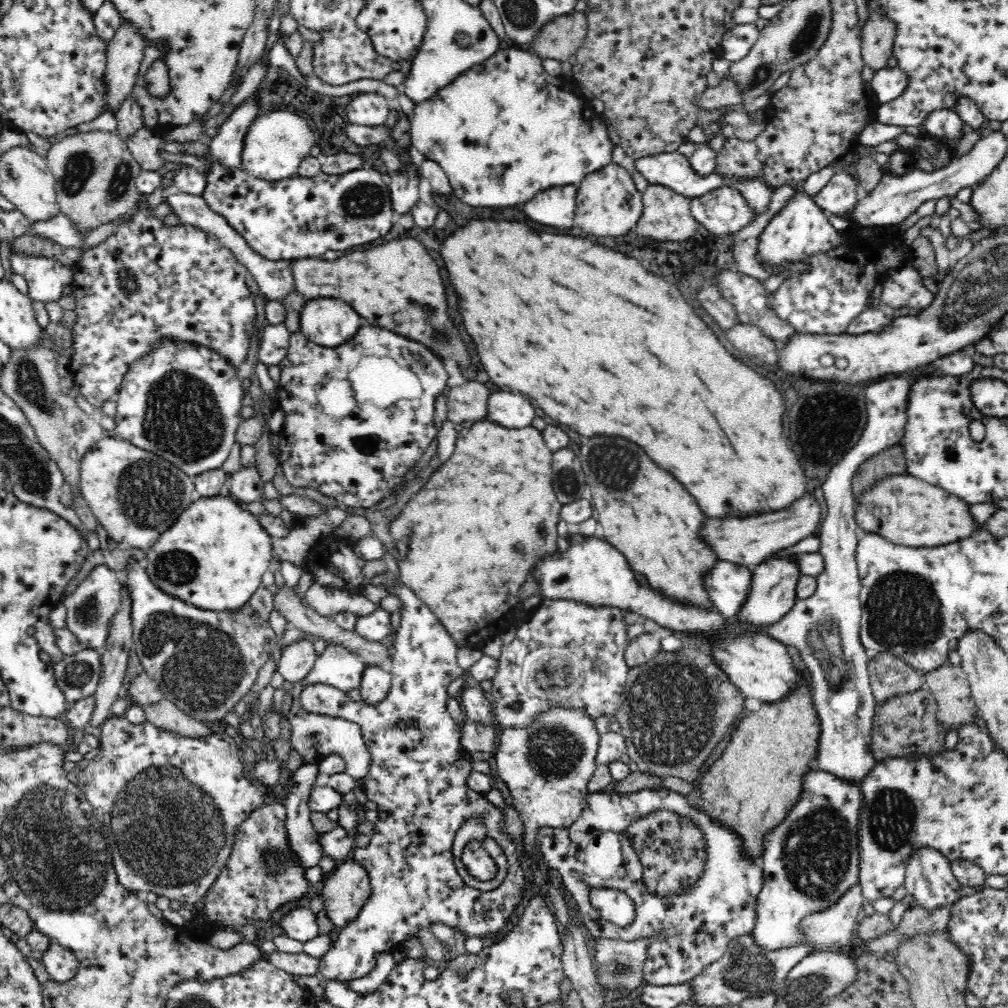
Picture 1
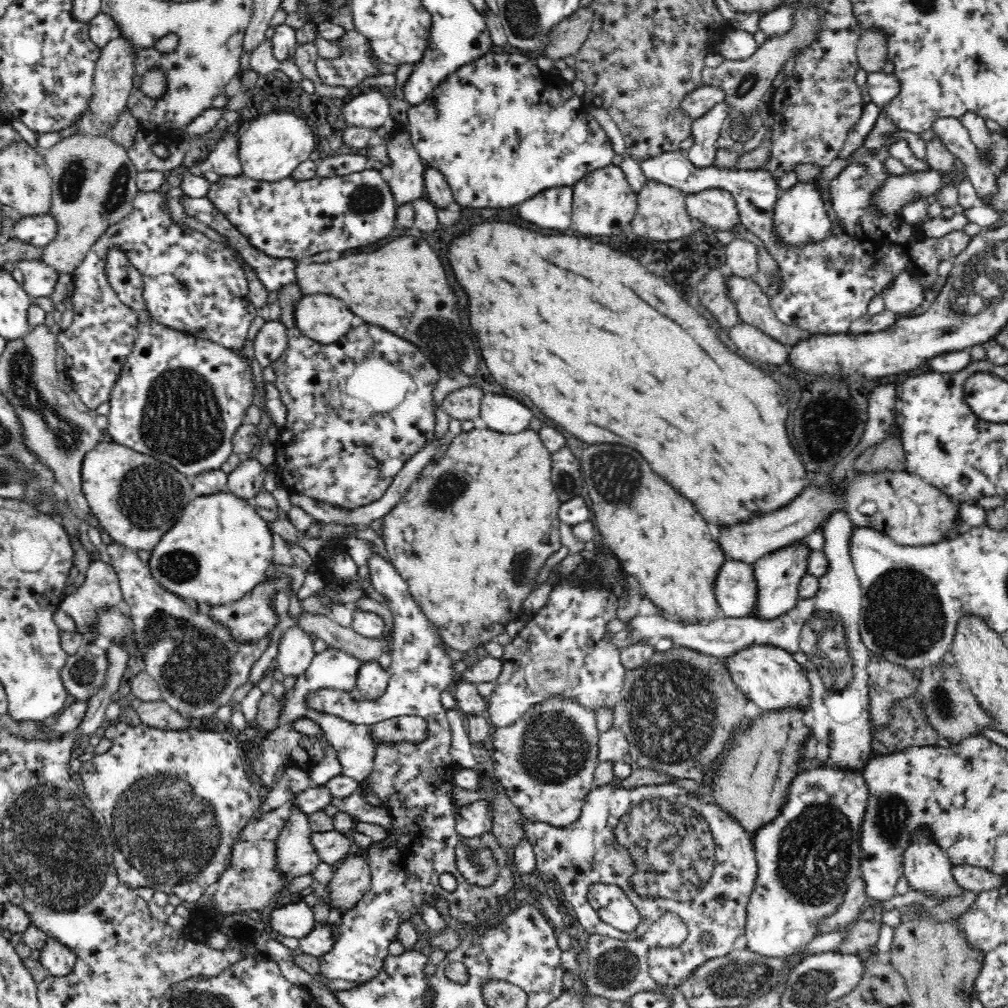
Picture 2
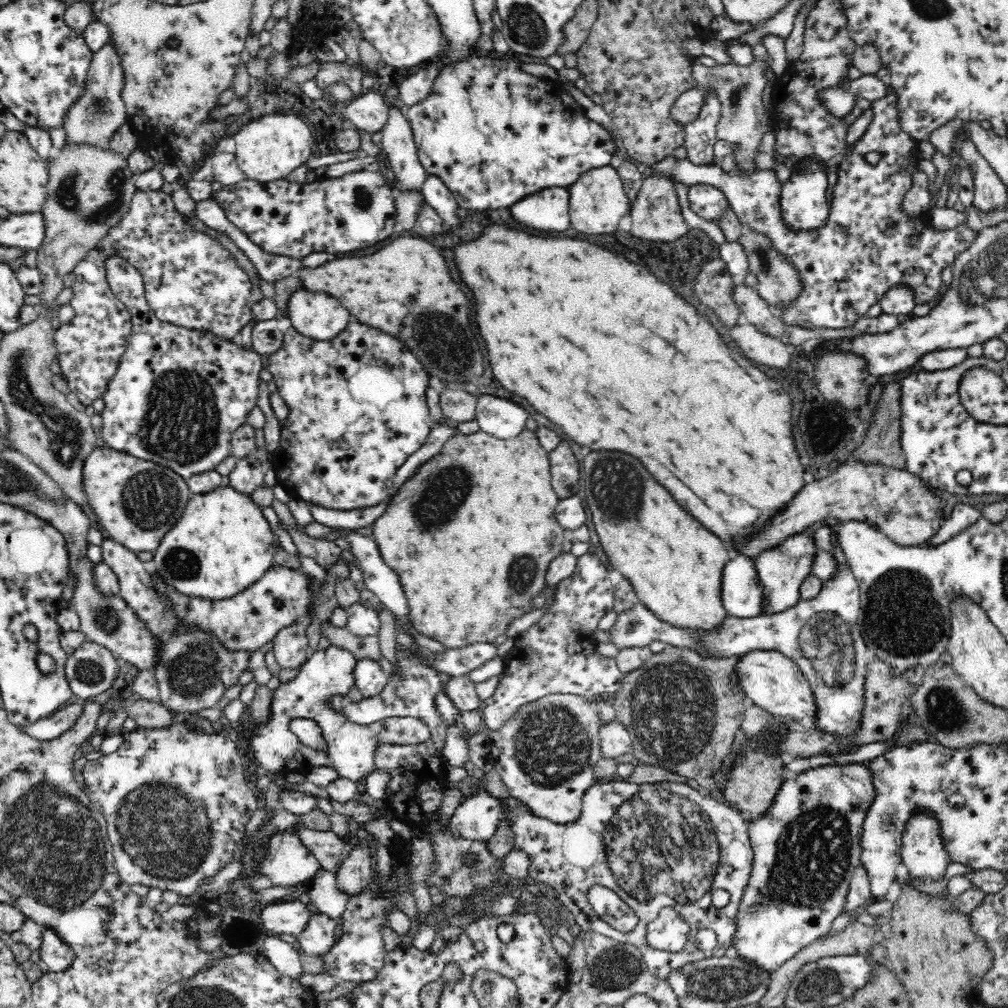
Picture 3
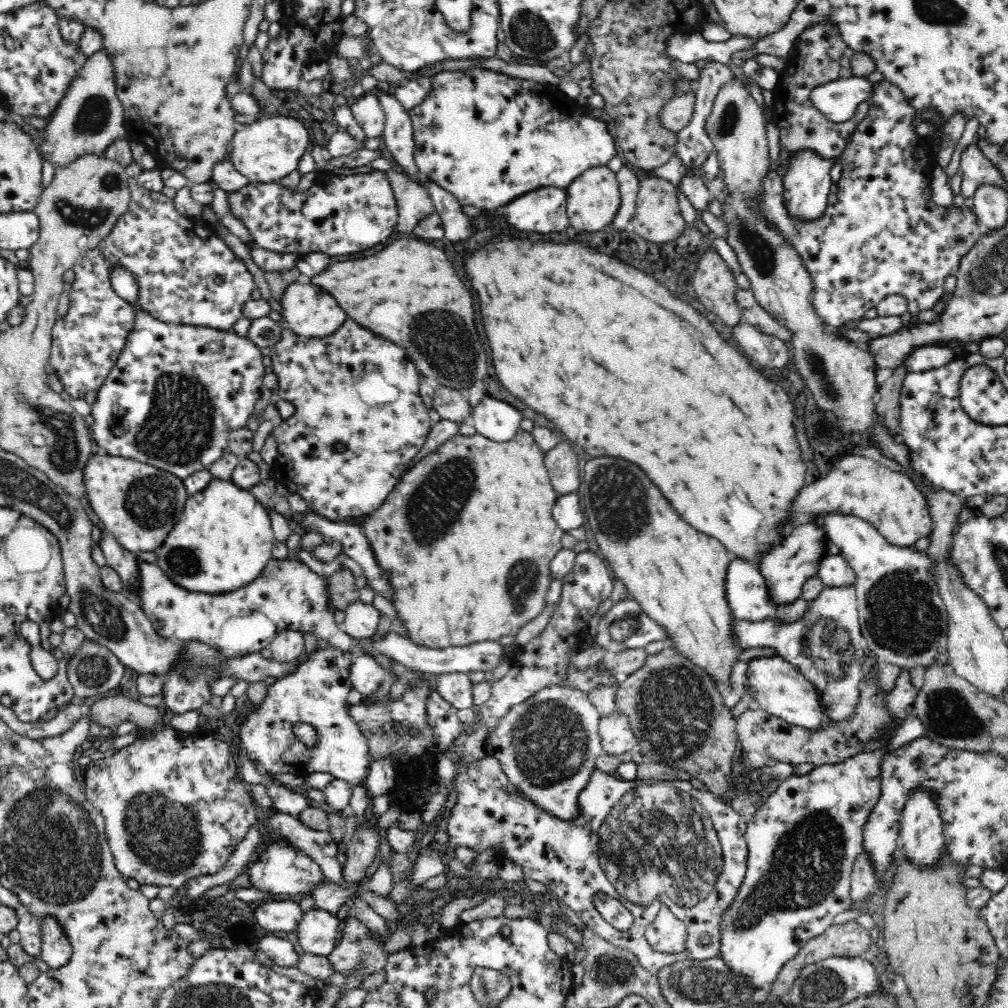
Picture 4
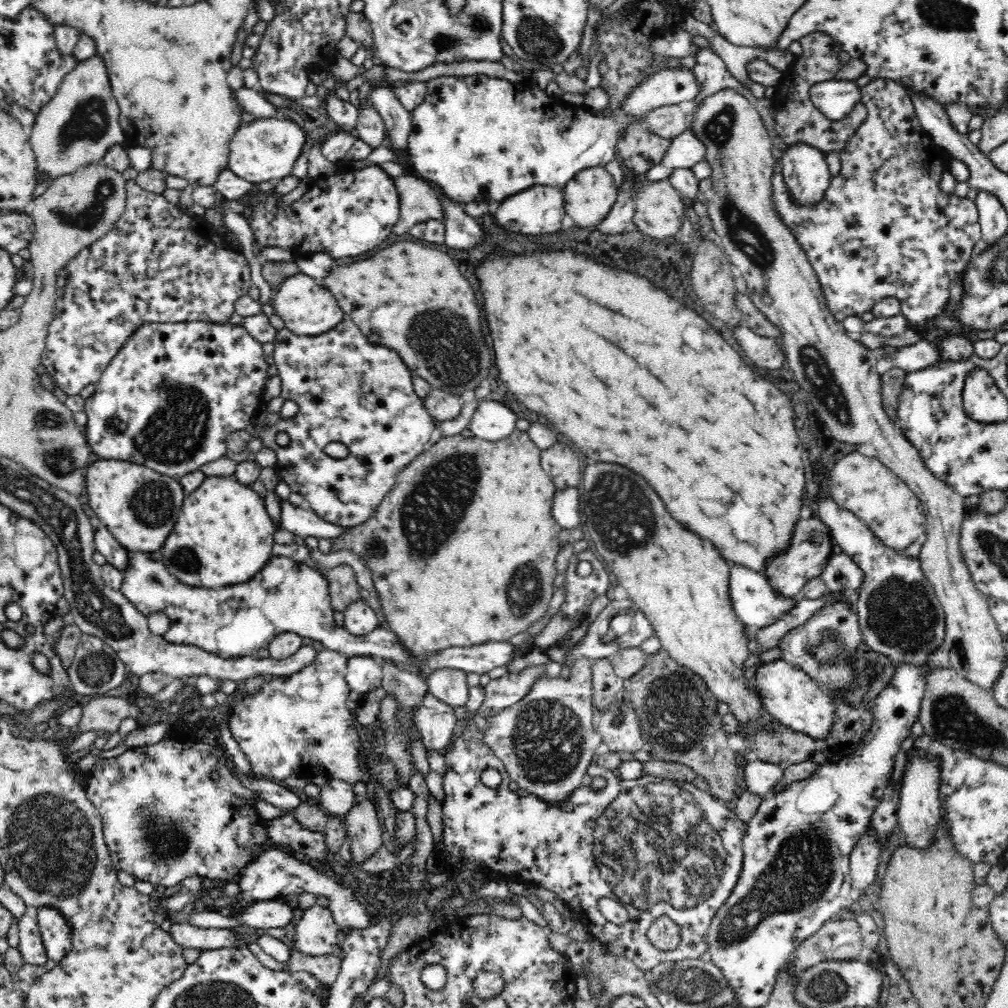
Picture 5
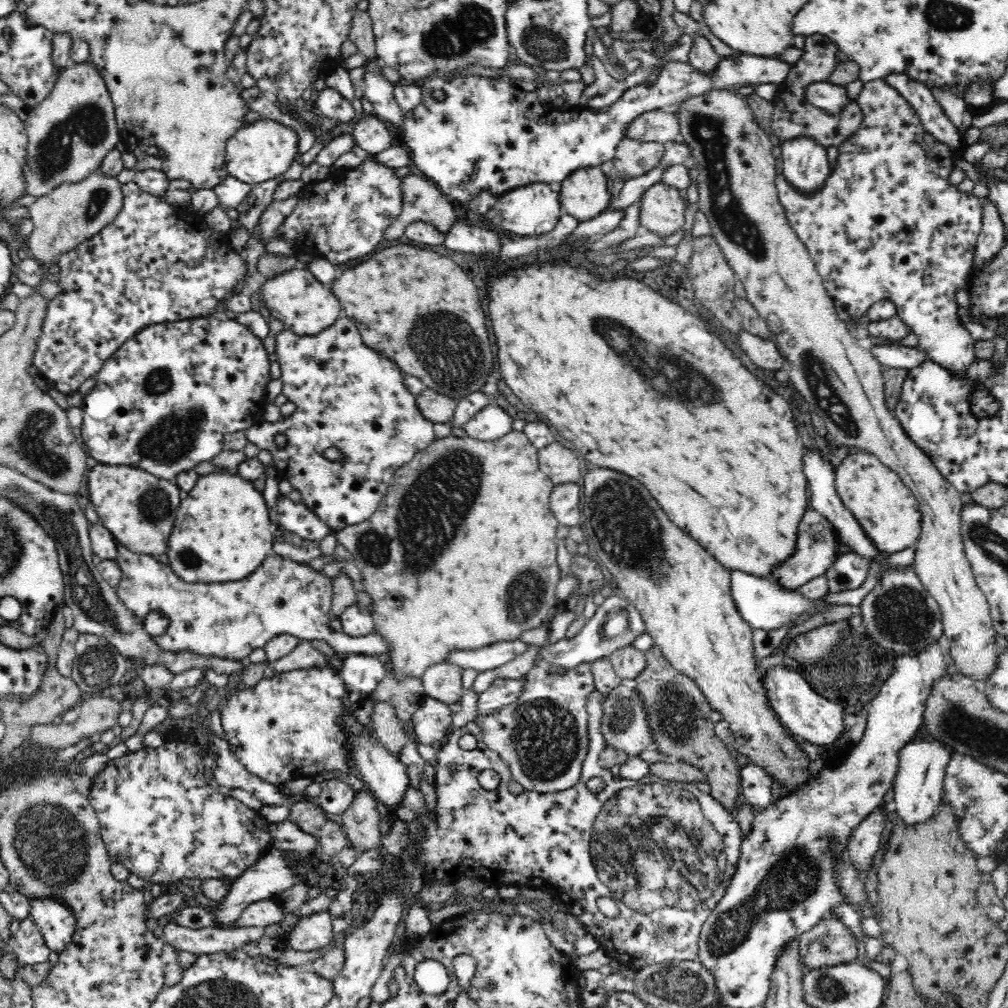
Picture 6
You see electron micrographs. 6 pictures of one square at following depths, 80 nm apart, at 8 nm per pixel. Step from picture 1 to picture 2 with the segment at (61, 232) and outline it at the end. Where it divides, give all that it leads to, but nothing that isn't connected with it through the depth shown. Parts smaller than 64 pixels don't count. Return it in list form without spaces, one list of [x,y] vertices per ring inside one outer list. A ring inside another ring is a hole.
[[[50,214],[19,216],[10,230],[10,239],[21,244],[32,244],[38,248],[48,245],[57,236],[57,225]]]

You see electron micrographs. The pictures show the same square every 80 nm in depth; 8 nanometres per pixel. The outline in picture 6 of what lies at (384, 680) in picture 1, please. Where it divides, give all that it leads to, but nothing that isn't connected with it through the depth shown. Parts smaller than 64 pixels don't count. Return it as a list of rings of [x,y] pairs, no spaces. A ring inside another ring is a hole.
[[[350,654],[339,660],[339,672],[346,684],[348,692],[356,691],[367,696],[376,690],[376,687],[387,675],[384,664],[370,654]]]

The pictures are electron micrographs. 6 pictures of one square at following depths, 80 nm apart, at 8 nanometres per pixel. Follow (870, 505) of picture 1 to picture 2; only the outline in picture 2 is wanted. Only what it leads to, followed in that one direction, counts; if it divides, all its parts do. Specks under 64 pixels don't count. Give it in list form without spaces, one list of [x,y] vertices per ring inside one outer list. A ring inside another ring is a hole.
[[[856,470],[846,474],[846,480],[842,484],[844,488],[835,488],[827,481],[824,483],[804,488],[785,508],[763,514],[762,518],[752,518],[748,524],[716,530],[716,539],[726,557],[752,565],[764,554],[786,548],[811,532],[820,530],[824,520],[840,511],[846,513],[853,525],[877,530],[904,546],[936,544],[944,541],[944,534],[960,534],[954,529],[958,516],[958,502],[939,491],[937,487],[928,484],[917,474],[910,474],[904,470]],[[864,502],[874,502],[876,512],[872,515],[860,512],[860,506]]]

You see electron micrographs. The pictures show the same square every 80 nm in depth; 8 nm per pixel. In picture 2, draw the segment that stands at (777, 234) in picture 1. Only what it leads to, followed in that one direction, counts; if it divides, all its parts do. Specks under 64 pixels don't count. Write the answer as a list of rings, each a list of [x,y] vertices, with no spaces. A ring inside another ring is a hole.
[[[817,177],[811,182],[798,180],[794,186],[781,190],[773,217],[776,233],[786,245],[800,246],[813,241],[822,241],[832,233],[832,224],[826,213]]]

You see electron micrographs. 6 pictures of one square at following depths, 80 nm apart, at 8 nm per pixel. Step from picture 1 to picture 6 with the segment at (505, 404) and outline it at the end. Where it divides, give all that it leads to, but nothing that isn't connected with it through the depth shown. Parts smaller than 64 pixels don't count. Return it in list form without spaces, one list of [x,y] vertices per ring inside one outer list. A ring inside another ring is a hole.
[[[495,403],[478,411],[462,428],[470,438],[493,441],[512,431],[512,416]]]

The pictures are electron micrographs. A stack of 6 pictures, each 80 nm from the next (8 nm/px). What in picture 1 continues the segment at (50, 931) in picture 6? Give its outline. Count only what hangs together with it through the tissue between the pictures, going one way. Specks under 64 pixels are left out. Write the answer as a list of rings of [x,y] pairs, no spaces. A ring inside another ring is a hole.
[[[50,942],[50,946],[42,952],[41,961],[50,975],[50,980],[56,983],[69,982],[78,968],[76,955],[56,942]]]

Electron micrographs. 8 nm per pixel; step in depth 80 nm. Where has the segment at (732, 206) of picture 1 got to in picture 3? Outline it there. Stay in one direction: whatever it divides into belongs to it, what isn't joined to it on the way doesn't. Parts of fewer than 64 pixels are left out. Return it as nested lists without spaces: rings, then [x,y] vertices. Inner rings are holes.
[[[692,184],[688,186],[687,195],[692,210],[706,221],[716,222],[728,210],[726,195],[710,184]]]

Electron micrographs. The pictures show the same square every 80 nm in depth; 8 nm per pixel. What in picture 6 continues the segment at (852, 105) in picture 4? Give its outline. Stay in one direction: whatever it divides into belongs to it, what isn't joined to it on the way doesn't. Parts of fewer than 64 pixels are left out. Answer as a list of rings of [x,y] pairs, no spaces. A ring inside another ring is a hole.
[[[828,81],[814,82],[804,88],[806,100],[828,114],[838,114],[851,100],[846,96],[846,86],[830,84]]]

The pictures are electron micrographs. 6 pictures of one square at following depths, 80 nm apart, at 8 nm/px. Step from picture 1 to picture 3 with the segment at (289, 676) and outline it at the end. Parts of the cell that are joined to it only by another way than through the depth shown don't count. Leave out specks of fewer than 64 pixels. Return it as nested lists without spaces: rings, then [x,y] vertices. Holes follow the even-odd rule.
[[[296,623],[282,628],[273,640],[272,650],[279,666],[283,668],[298,668],[306,660],[308,638],[306,623]]]

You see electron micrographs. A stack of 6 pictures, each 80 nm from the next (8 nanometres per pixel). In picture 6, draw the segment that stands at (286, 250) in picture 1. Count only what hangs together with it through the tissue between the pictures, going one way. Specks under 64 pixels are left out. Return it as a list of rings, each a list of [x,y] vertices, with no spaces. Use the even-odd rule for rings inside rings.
[[[368,155],[361,164],[344,174],[316,181],[311,193],[297,199],[292,214],[284,219],[276,236],[294,239],[298,248],[313,251],[336,266],[348,263],[380,246],[387,226],[401,213],[401,186],[402,178],[396,175],[394,168]]]

